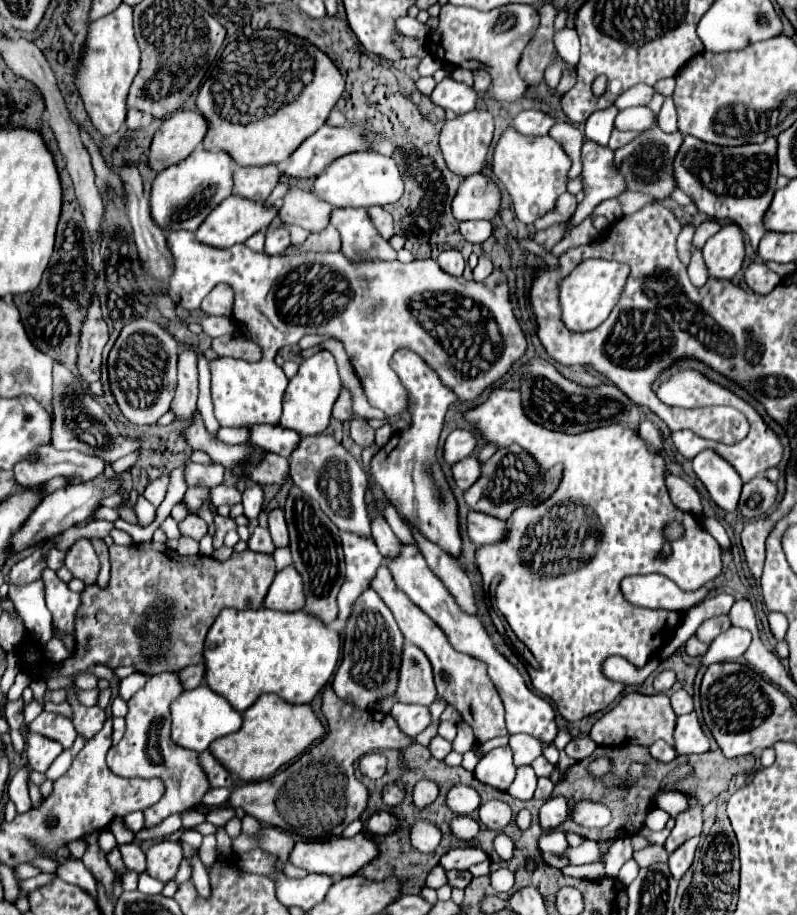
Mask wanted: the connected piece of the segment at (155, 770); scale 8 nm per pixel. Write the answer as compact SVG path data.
M163 672L161 676L149 676L147 684L127 702L129 712L125 716L127 730L117 746L111 746L107 752L107 766L117 776L135 776L135 778L159 778L165 784L163 798L143 810L145 828L161 824L167 816L195 808L201 804L203 794L209 790L205 778L201 778L201 768L197 768L197 754L185 748L177 748L169 736L169 704L183 692L177 674Z

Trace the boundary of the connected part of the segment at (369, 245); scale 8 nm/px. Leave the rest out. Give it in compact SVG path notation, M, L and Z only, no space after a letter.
M337 208L331 210L331 224L341 234L341 252L351 256L351 260L383 258L395 260L397 252L391 244L377 232L365 208Z

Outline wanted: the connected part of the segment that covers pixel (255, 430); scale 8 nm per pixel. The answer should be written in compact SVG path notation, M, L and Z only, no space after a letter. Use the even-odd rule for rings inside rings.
M263 424L263 426L249 426L251 428L251 444L265 448L267 452L279 454L289 458L291 452L299 446L301 436L293 430L273 426L273 424Z

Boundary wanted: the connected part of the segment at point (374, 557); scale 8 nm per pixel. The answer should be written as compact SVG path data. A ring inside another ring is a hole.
M341 532L341 544L345 552L347 574L339 590L337 602L339 602L339 612L343 616L349 614L353 600L357 600L357 596L361 596L365 588L369 588L369 580L383 564L383 556L377 552L373 538L363 538L353 532Z

